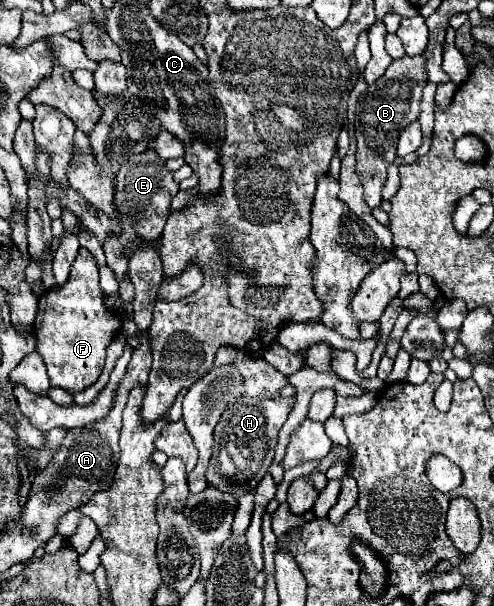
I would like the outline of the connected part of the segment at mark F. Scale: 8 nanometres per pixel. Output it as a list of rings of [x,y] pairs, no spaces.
[[[86,248],[78,250],[66,284],[48,290],[38,302],[34,334],[38,352],[46,362],[50,384],[68,392],[80,392],[94,384],[102,372],[106,348],[120,332],[122,318],[104,306],[104,292],[98,282],[98,266]]]

